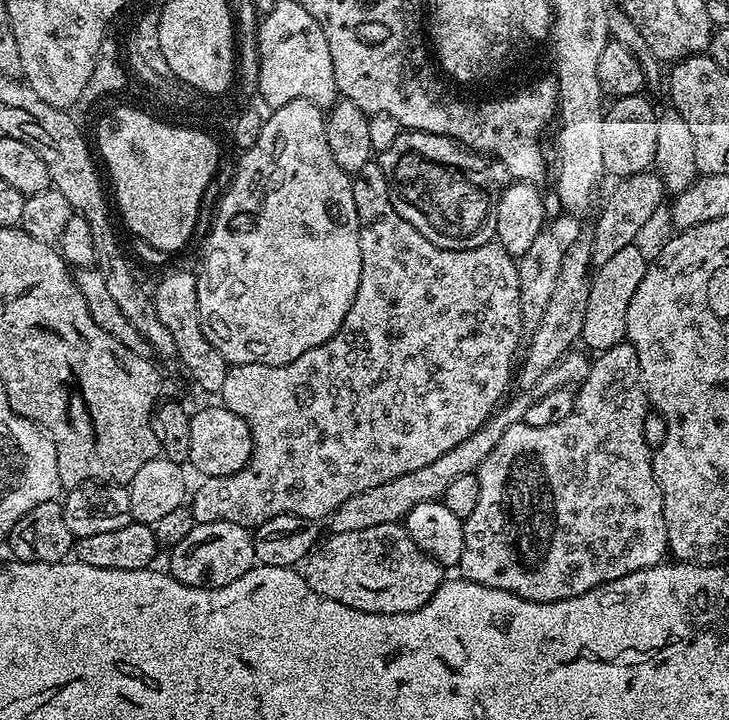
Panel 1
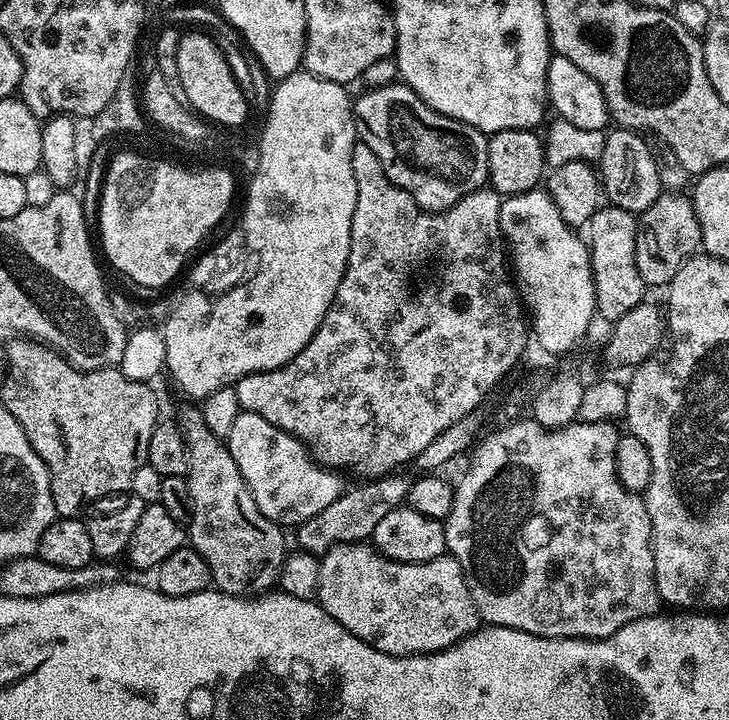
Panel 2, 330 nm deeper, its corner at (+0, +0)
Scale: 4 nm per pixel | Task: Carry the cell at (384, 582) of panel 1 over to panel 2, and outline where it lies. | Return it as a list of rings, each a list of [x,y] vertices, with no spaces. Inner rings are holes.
[[[357,542],[355,544],[336,544],[333,548],[329,548],[327,552],[319,557],[320,573],[318,574],[318,590],[315,599],[324,607],[326,614],[330,614],[330,618],[334,618],[334,622],[338,622],[342,626],[346,626],[346,630],[350,630],[350,634],[354,634],[358,638],[369,642],[375,642],[378,650],[382,650],[391,656],[415,656],[417,652],[437,652],[442,648],[449,648],[451,644],[457,644],[463,636],[468,636],[475,632],[478,627],[478,617],[476,615],[476,607],[472,601],[470,590],[466,586],[466,578],[462,566],[453,556],[447,554],[434,558],[425,564],[407,564],[406,562],[398,562],[386,558],[371,543]]]

